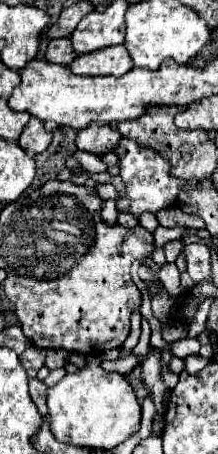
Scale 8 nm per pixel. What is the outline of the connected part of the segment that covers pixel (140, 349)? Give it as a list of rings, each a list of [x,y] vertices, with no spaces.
[[[143,317],[141,319],[141,339],[139,339],[139,343],[135,345],[135,349],[133,349],[133,355],[137,355],[137,357],[141,357],[141,361],[145,361],[147,359],[147,353],[149,353],[149,335],[151,335],[151,331],[149,331],[149,323],[147,323],[147,319]]]

